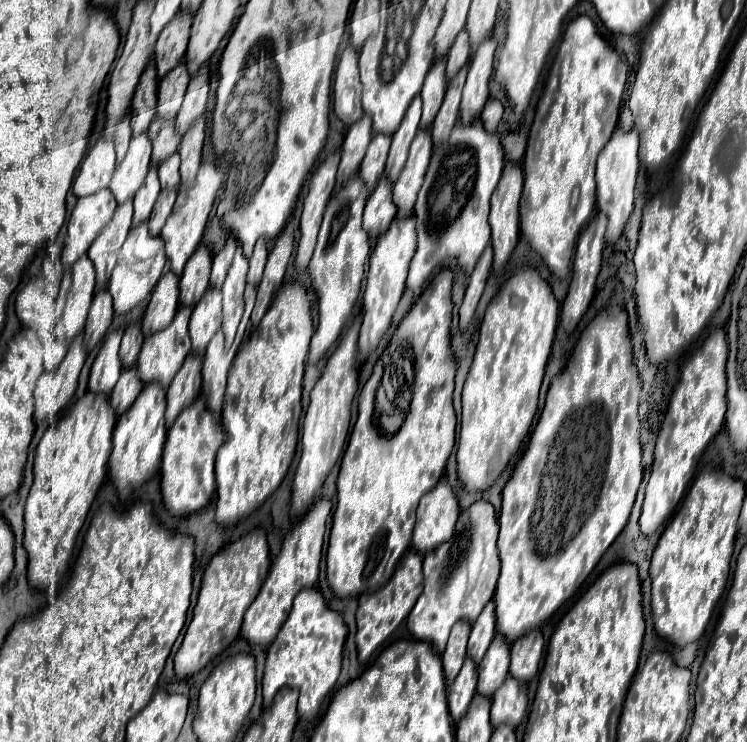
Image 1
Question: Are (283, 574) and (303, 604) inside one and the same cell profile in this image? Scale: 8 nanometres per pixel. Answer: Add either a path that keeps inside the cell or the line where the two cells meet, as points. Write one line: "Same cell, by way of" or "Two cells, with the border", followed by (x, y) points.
Two cells, with the border (267, 648), (273, 643), (278, 631), (285, 623), (295, 596), (303, 588), (316, 586)

